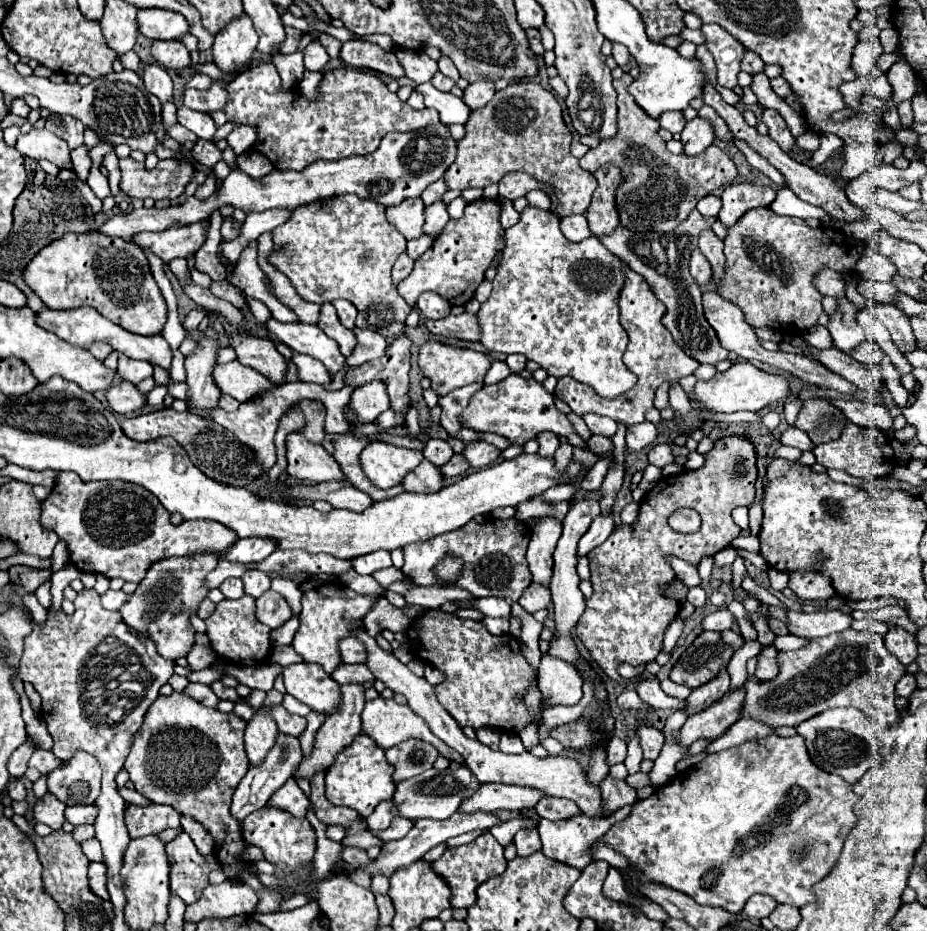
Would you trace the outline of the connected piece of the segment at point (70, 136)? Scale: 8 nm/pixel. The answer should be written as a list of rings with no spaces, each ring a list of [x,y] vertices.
[[[50,113],[50,117],[46,119],[46,129],[52,131],[54,135],[62,137],[70,145],[70,149],[76,149],[84,143],[84,139],[82,139],[84,125],[82,125],[82,121],[78,121],[74,117]]]

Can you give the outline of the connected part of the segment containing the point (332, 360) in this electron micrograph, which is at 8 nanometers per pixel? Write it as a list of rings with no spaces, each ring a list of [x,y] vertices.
[[[270,319],[266,323],[270,337],[274,341],[280,339],[280,343],[288,345],[296,353],[306,353],[318,361],[322,361],[330,373],[338,373],[346,365],[346,357],[340,353],[338,343],[330,337],[326,337],[316,325],[306,323],[280,323],[276,319]]]

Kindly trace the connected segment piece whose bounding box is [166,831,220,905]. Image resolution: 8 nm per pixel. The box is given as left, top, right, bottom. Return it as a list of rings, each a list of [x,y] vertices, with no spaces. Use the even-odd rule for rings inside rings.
[[[186,831],[166,843],[166,855],[170,863],[170,889],[186,905],[198,901],[208,885],[208,873],[218,869],[216,857],[202,857]]]

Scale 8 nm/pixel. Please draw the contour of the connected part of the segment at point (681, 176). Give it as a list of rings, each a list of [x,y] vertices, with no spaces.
[[[624,73],[620,79],[614,79],[618,107],[618,130],[616,137],[612,137],[610,141],[602,139],[598,147],[590,149],[580,159],[580,167],[586,169],[586,171],[590,171],[590,173],[596,173],[596,169],[600,169],[606,163],[618,165],[622,169],[622,177],[624,177],[622,185],[618,185],[618,189],[616,189],[616,209],[618,209],[618,215],[620,215],[620,225],[626,227],[626,229],[630,229],[630,231],[636,231],[636,233],[646,233],[646,231],[670,233],[670,231],[674,231],[690,215],[690,211],[696,207],[696,203],[702,197],[706,197],[708,193],[712,193],[714,189],[718,189],[722,185],[734,183],[736,177],[738,177],[738,171],[736,171],[734,161],[720,147],[716,147],[716,145],[710,145],[704,153],[700,153],[696,157],[672,155],[666,149],[666,143],[658,137],[658,121],[650,119],[648,113],[642,113],[642,109],[638,109],[638,103],[634,101],[634,97],[630,97],[628,85],[632,81],[634,79],[628,73]]]

